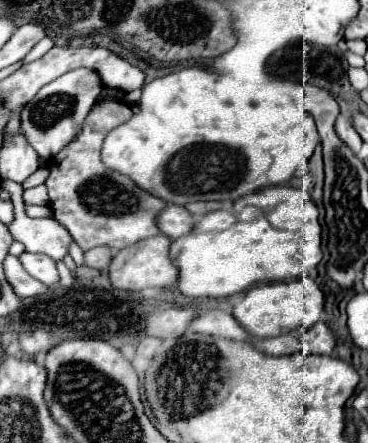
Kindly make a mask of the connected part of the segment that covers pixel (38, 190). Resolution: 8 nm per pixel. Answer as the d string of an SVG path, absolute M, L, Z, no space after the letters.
M39 185L39 187L27 189L27 191L23 193L23 199L25 199L25 203L33 203L33 205L49 205L47 187L45 187L45 185Z

